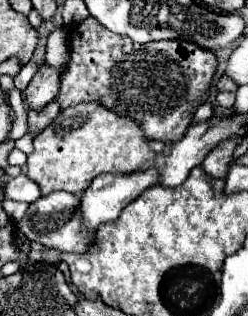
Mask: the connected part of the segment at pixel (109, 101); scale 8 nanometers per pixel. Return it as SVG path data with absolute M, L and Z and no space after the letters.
M94 17L84 19L80 25L76 25L70 33L70 59L68 65L60 77L62 87L56 97L60 109L74 107L82 101L94 101L108 109L112 109L118 115L134 119L146 139L158 139L158 141L176 141L184 135L188 129L192 115L200 103L206 103L210 83L216 71L216 57L212 51L204 51L200 47L194 47L192 43L184 39L174 41L154 41L146 45L132 43L126 35L116 35L102 27Z

